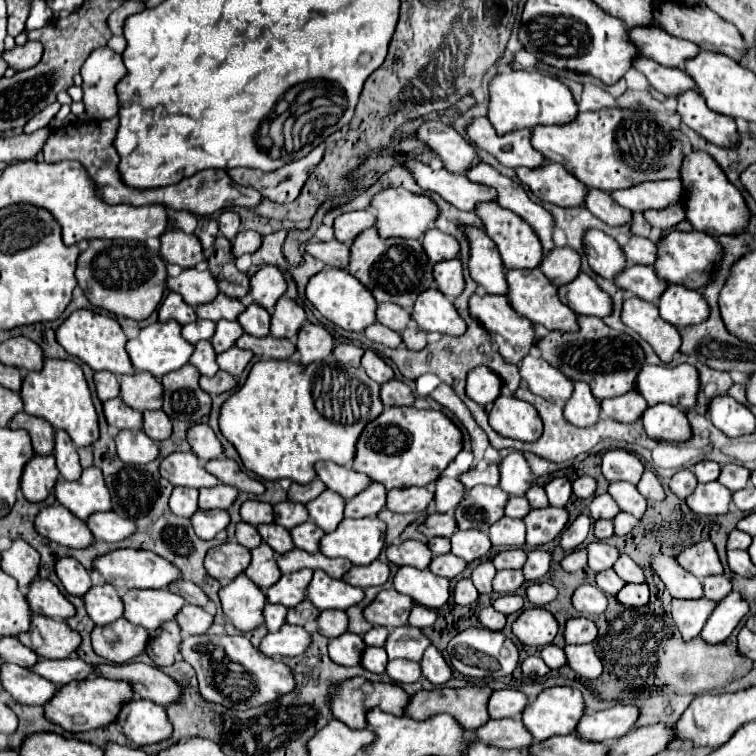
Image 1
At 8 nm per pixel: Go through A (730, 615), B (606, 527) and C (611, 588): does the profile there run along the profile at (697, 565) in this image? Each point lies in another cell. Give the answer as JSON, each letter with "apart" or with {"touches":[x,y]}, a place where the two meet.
{"A":"apart","B":"apart","C":"apart"}

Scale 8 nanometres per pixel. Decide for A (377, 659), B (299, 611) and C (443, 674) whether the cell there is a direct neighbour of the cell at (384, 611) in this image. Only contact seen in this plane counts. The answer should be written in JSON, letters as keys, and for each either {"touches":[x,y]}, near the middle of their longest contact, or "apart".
{"A":"apart","B":"apart","C":"apart"}

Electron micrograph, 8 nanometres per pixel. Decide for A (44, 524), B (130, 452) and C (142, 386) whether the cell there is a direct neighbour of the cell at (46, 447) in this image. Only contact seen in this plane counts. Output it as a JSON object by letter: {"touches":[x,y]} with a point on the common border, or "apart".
{"A":"apart","B":"apart","C":"apart"}

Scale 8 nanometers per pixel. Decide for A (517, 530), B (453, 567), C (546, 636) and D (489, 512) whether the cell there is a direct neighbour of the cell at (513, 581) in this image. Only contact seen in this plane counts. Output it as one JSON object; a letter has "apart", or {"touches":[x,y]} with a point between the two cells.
{"A":"apart","B":"apart","C":"apart","D":"apart"}

